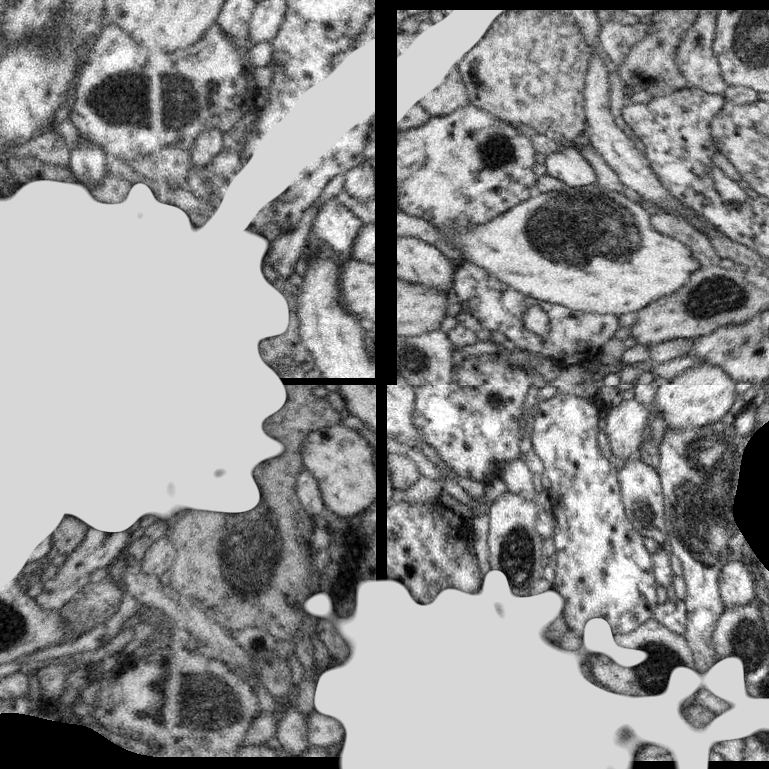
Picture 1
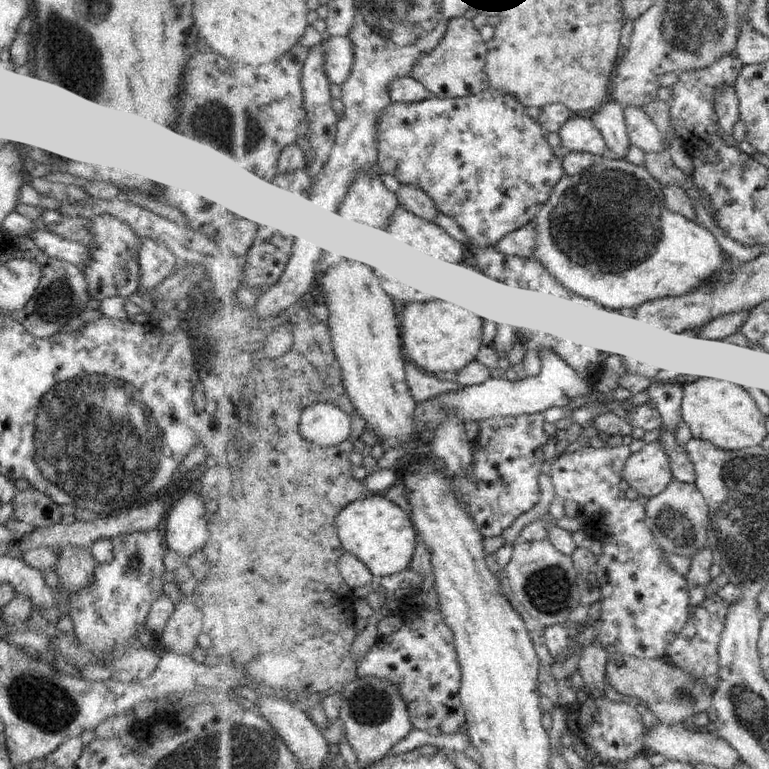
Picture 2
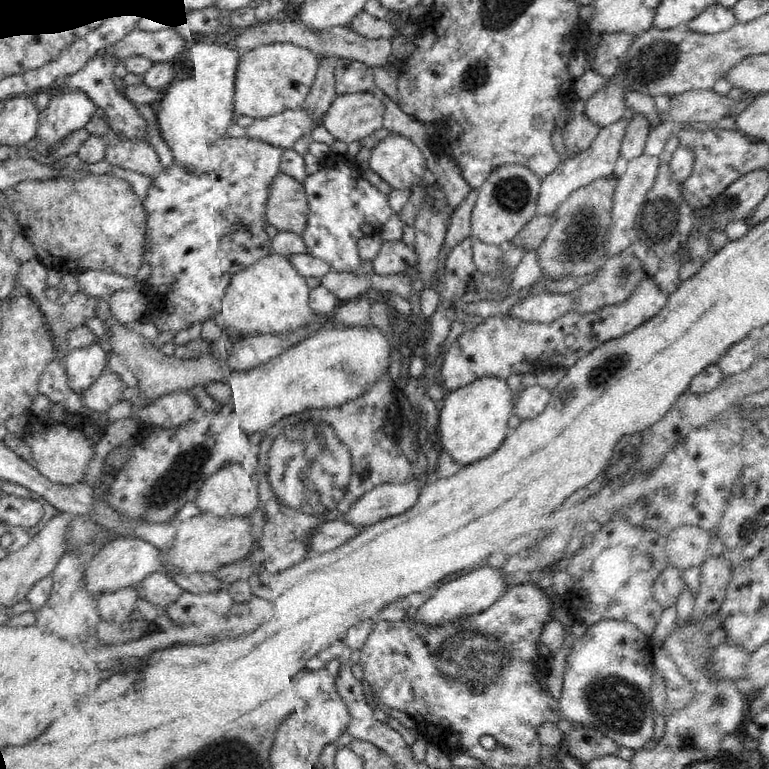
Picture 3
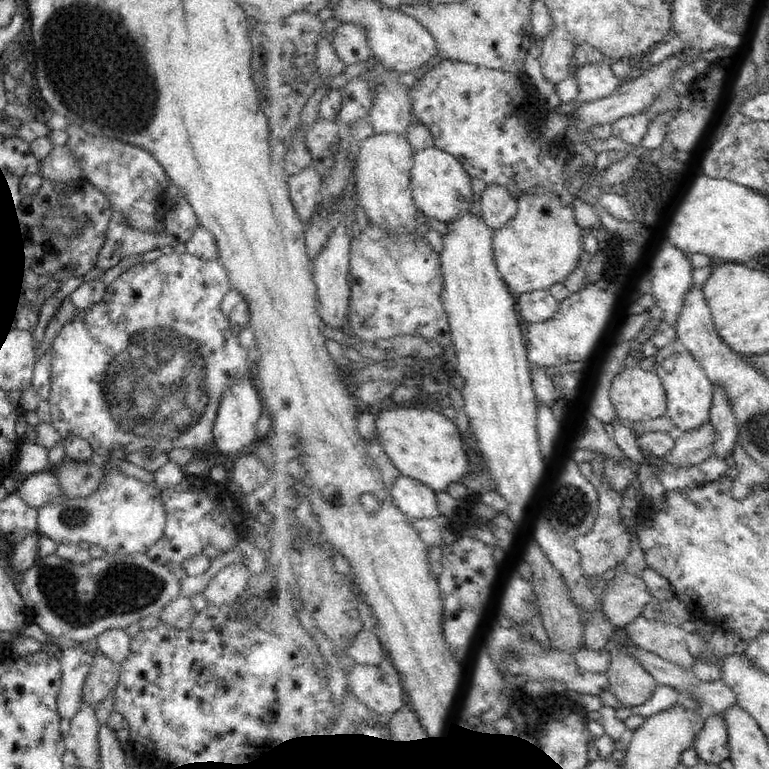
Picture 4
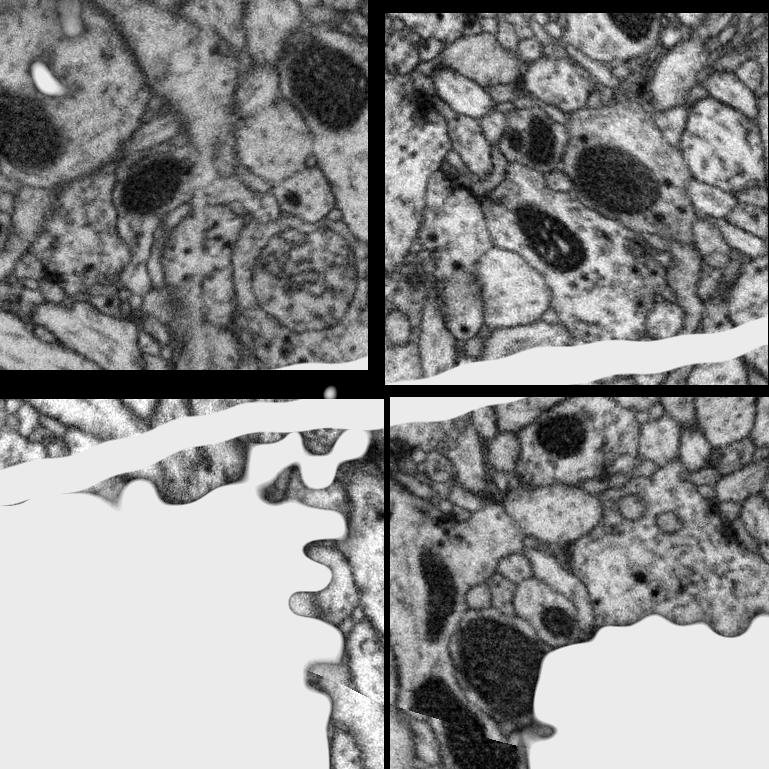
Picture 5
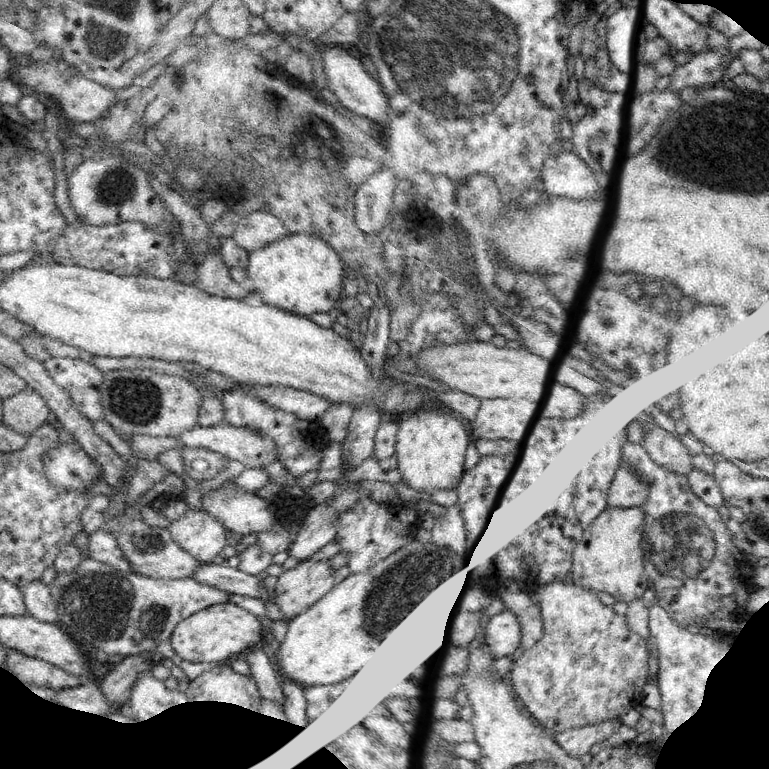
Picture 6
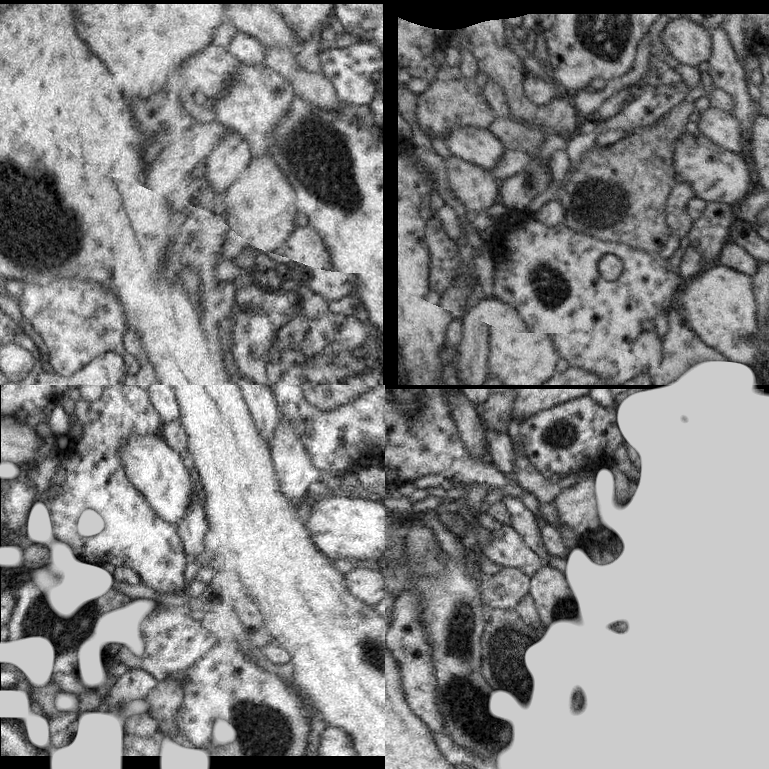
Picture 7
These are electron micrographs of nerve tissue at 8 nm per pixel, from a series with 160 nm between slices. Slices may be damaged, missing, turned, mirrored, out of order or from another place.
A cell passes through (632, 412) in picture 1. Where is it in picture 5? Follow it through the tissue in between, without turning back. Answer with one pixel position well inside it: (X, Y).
(560, 515)

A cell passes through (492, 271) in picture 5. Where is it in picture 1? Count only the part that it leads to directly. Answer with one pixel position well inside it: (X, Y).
(406, 308)

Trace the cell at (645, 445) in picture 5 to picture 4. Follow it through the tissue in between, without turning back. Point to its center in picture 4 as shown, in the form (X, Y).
(691, 393)

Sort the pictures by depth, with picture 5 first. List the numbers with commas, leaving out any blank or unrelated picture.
5, 7, 3, 4, 6, 2, 1

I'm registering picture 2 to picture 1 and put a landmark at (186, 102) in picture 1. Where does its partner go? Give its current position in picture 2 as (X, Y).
(270, 128)

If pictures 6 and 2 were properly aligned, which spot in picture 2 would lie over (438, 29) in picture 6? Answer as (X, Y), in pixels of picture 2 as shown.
(91, 465)

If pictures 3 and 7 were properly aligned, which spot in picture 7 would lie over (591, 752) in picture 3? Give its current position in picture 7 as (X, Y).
(7, 596)

